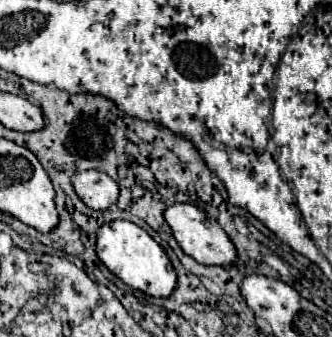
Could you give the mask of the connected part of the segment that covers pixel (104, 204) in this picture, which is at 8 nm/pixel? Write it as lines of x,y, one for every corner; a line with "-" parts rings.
101,170
79,172
73,178
77,196
93,210
107,210
119,200
119,184

